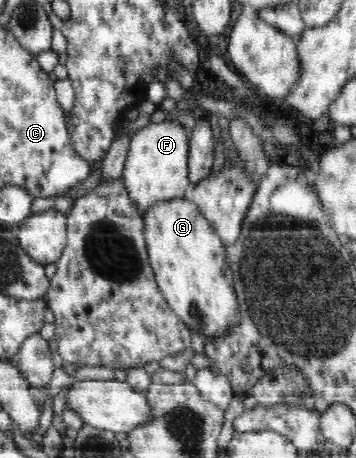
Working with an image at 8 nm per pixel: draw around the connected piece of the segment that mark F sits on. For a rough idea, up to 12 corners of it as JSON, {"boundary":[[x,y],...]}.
{"boundary":[[175,120],[132,135],[121,177],[142,216],[191,186]]}

